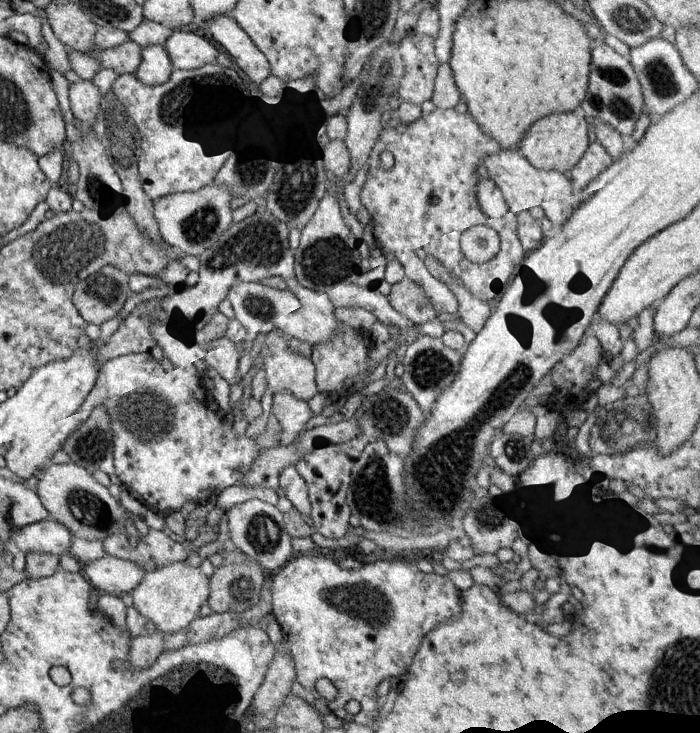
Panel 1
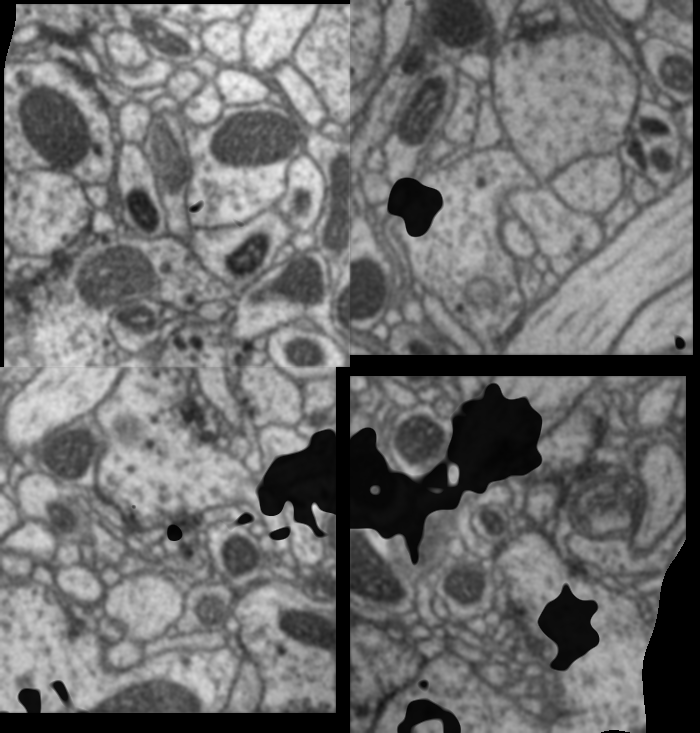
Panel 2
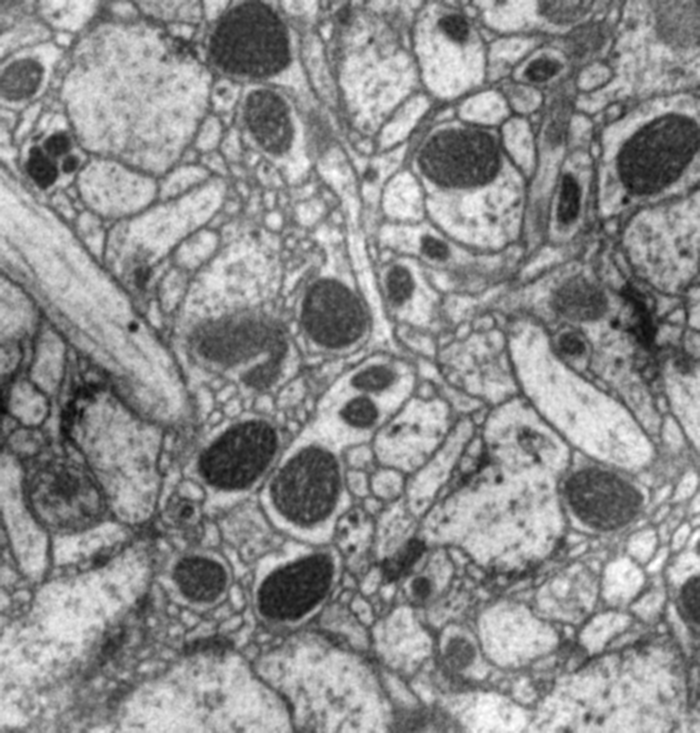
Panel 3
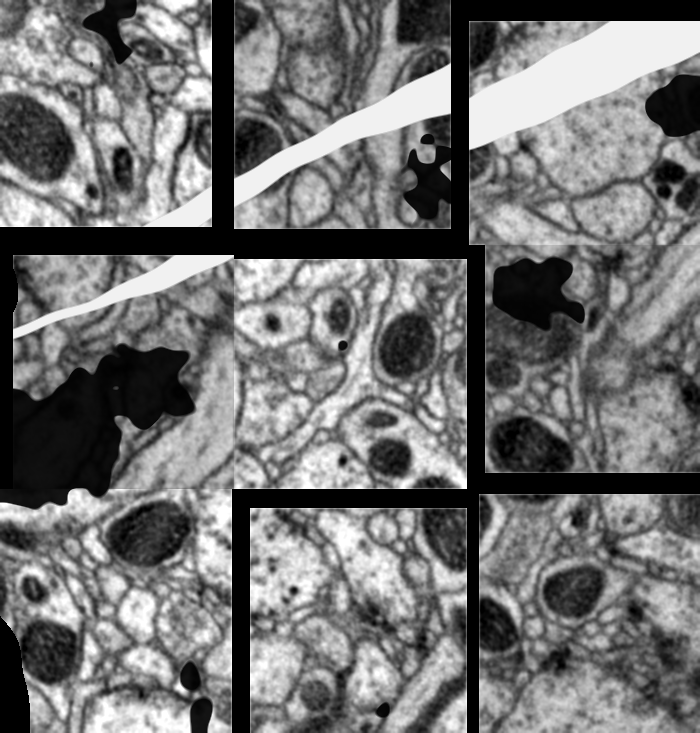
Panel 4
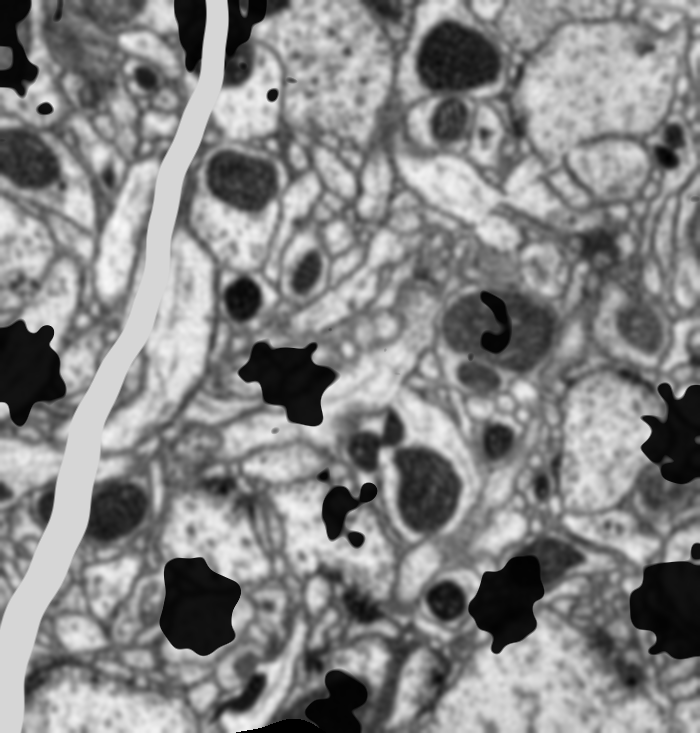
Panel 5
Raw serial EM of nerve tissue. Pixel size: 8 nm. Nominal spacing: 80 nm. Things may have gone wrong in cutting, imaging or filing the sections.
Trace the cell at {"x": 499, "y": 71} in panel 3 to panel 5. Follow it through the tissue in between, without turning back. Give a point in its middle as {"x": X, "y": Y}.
{"x": 144, "y": 43}

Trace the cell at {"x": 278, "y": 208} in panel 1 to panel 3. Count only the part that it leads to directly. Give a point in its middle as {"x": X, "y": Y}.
{"x": 372, "y": 171}

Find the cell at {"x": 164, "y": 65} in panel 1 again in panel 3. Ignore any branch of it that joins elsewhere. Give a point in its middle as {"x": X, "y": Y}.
{"x": 516, "y": 136}

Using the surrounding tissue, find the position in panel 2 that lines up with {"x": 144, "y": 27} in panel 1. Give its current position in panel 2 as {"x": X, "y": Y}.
{"x": 200, "y": 59}

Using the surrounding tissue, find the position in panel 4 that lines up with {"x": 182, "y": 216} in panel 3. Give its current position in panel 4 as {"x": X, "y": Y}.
{"x": 550, "y": 244}

